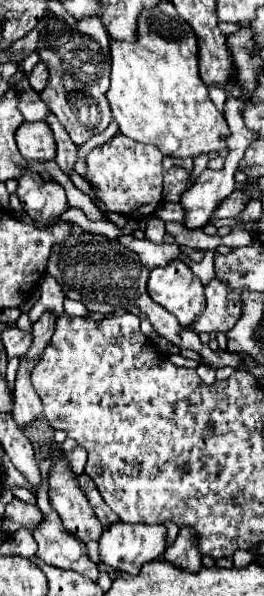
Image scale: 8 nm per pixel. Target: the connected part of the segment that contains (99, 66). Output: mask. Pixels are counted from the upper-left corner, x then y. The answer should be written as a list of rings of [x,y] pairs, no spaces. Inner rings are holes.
[[[83,19],[75,29],[65,23],[51,23],[41,31],[37,47],[41,59],[61,59],[61,63],[65,63],[65,71],[51,71],[49,83],[41,91],[41,99],[45,99],[75,145],[83,145],[93,135],[103,133],[111,121],[111,109],[105,97],[111,73],[109,41],[111,37],[99,19]]]

